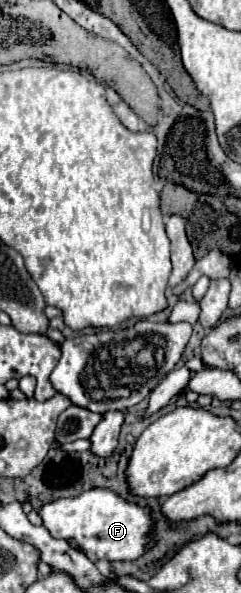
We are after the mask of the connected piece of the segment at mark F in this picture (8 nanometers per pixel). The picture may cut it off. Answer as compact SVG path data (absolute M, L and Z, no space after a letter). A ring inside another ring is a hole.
M90 489L78 497L44 503L38 509L38 515L42 517L42 525L50 531L54 539L70 541L94 563L100 559L108 561L138 559L144 553L146 543L150 541L150 527L152 527L150 511L126 503L108 489Z

